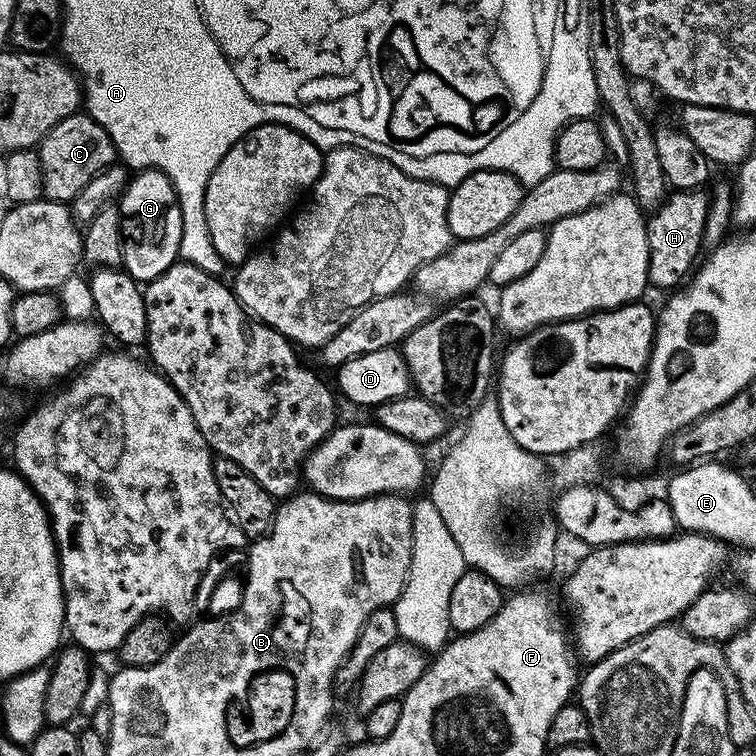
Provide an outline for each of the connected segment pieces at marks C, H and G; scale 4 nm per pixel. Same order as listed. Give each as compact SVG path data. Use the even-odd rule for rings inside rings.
M77 114L58 122L50 134L46 134L38 145L41 162L41 186L43 199L71 202L76 195L102 170L117 163L116 147L110 134L93 116Z
M676 190L647 217L648 282L653 289L655 287L673 287L672 289L675 289L693 271L694 265L701 255L700 243L702 242L703 226L707 220L709 201L710 196L707 191Z
M144 170L133 175L128 181L128 189L118 201L120 209L120 229L124 240L123 269L131 274L137 282L147 282L158 278L172 264L177 263L182 242L182 210L176 197L172 182L161 172Z

